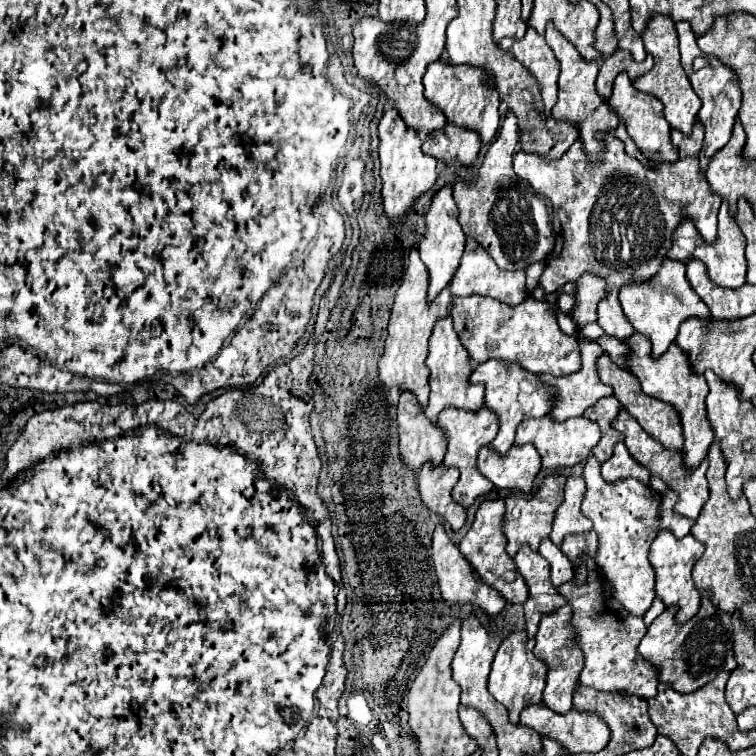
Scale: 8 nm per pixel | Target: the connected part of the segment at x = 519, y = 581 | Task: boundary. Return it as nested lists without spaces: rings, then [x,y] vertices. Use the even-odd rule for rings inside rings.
[[[496,498],[496,500],[484,500],[480,504],[480,508],[476,510],[476,518],[472,522],[472,528],[466,532],[466,536],[460,542],[460,552],[466,556],[466,560],[472,564],[472,568],[480,574],[480,578],[490,584],[492,588],[496,588],[508,604],[522,604],[528,598],[528,586],[524,584],[524,578],[520,576],[520,572],[516,570],[514,560],[508,558],[506,554],[506,540],[504,540],[504,532],[502,532],[502,524],[504,524],[504,500]]]

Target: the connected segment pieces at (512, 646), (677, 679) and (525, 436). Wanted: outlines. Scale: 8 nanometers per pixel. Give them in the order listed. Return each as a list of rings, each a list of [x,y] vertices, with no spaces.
[[[524,630],[512,632],[498,648],[496,658],[492,662],[492,672],[490,672],[490,680],[488,680],[488,690],[490,694],[508,708],[510,712],[510,722],[518,722],[520,720],[520,712],[542,700],[542,690],[546,686],[546,674],[548,674],[548,666],[544,664],[544,660],[534,656],[534,638],[528,638]]]
[[[710,595],[702,597],[702,606],[698,614],[680,624],[676,622],[676,606],[666,608],[648,628],[642,638],[638,652],[658,666],[660,682],[668,682],[674,690],[688,694],[704,684],[712,682],[718,672],[732,672],[736,668],[734,660],[734,640],[732,640],[732,614],[720,612],[710,600]]]
[[[540,416],[540,418],[528,418],[522,420],[516,432],[516,444],[534,444],[536,450],[542,456],[542,468],[560,468],[560,466],[574,466],[588,458],[590,450],[600,442],[600,430],[598,424],[580,416],[570,418],[564,422],[554,422],[552,416]]]

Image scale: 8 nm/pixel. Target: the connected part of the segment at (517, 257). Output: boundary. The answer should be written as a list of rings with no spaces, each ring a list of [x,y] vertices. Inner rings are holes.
[[[508,110],[502,126],[498,128],[496,138],[488,146],[484,162],[478,170],[478,176],[472,182],[456,178],[456,184],[454,184],[454,200],[460,208],[458,222],[464,234],[474,238],[478,244],[482,244],[482,248],[486,248],[486,252],[492,256],[492,260],[498,264],[500,270],[526,270],[530,264],[544,260],[554,248],[554,236],[552,236],[552,224],[548,218],[546,200],[540,194],[532,192],[532,186],[526,180],[520,180],[516,172],[512,172],[512,156],[514,156],[516,144],[518,144],[518,120]]]

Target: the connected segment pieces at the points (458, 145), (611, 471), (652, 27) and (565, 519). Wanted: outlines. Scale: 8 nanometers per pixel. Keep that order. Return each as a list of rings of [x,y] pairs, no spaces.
[[[446,124],[440,132],[432,132],[422,144],[422,150],[444,162],[458,162],[462,166],[472,166],[480,150],[480,136],[470,128],[456,128],[456,124]]]
[[[618,442],[610,460],[602,464],[602,478],[604,480],[624,480],[624,478],[638,478],[640,482],[650,482],[650,472],[638,464],[624,442]]]
[[[652,12],[650,20],[648,20],[648,28],[644,28],[644,44],[646,44],[646,50],[654,56],[654,66],[650,72],[638,76],[634,80],[634,86],[642,92],[650,92],[654,94],[656,98],[662,100],[664,104],[664,118],[670,122],[672,128],[688,134],[692,130],[692,124],[694,124],[694,116],[698,114],[700,110],[700,98],[696,96],[696,92],[692,90],[690,86],[690,80],[686,76],[686,72],[682,70],[680,66],[680,52],[678,52],[678,36],[676,36],[676,28],[674,28],[674,22],[670,16],[664,16],[664,14],[658,14],[658,12]]]
[[[568,478],[564,488],[564,502],[556,510],[554,528],[552,528],[552,542],[556,546],[562,544],[564,536],[588,532],[593,528],[592,522],[581,512],[582,498],[584,498],[584,478]]]

